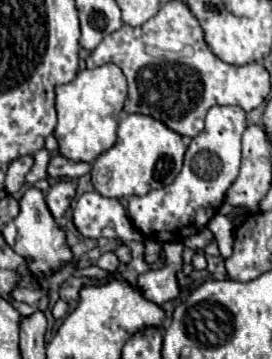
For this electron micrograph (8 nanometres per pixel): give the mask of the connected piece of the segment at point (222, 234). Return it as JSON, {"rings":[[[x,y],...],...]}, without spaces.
{"rings":[[[216,214],[216,216],[210,220],[208,228],[212,230],[212,234],[214,234],[216,242],[218,242],[220,254],[222,254],[224,258],[230,258],[232,252],[234,252],[234,234],[232,234],[232,232],[234,232],[234,226],[232,226],[230,218],[228,218],[226,214]]]}

